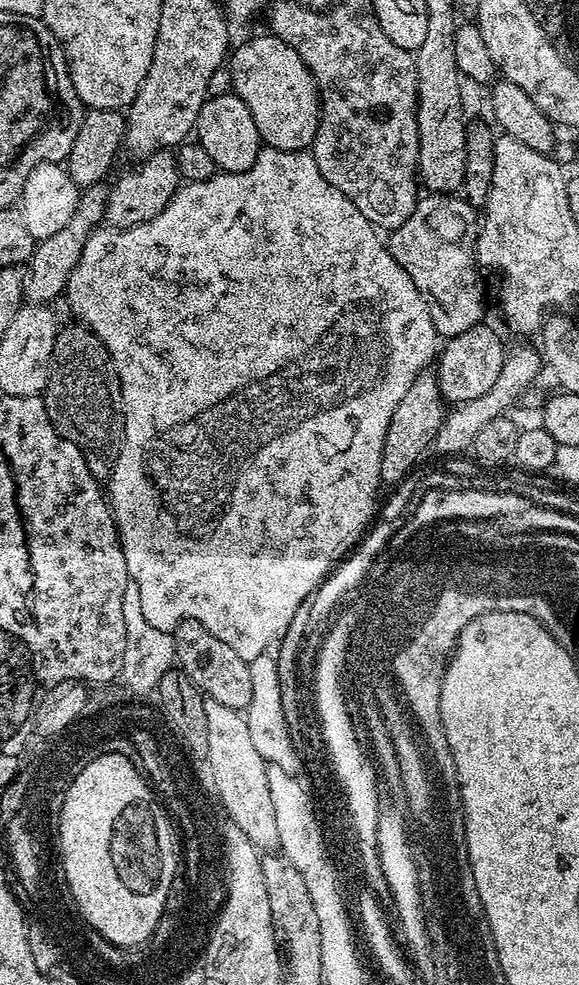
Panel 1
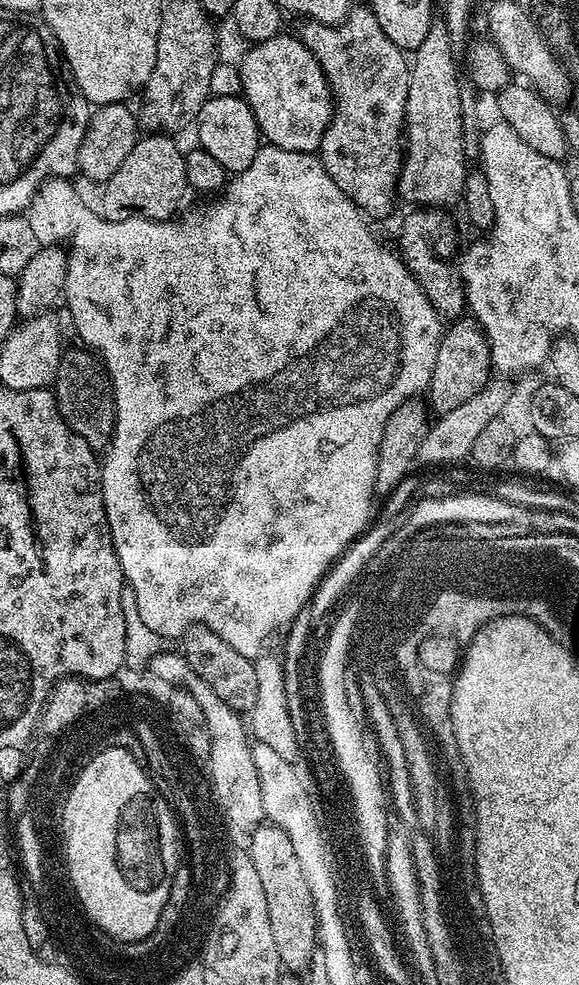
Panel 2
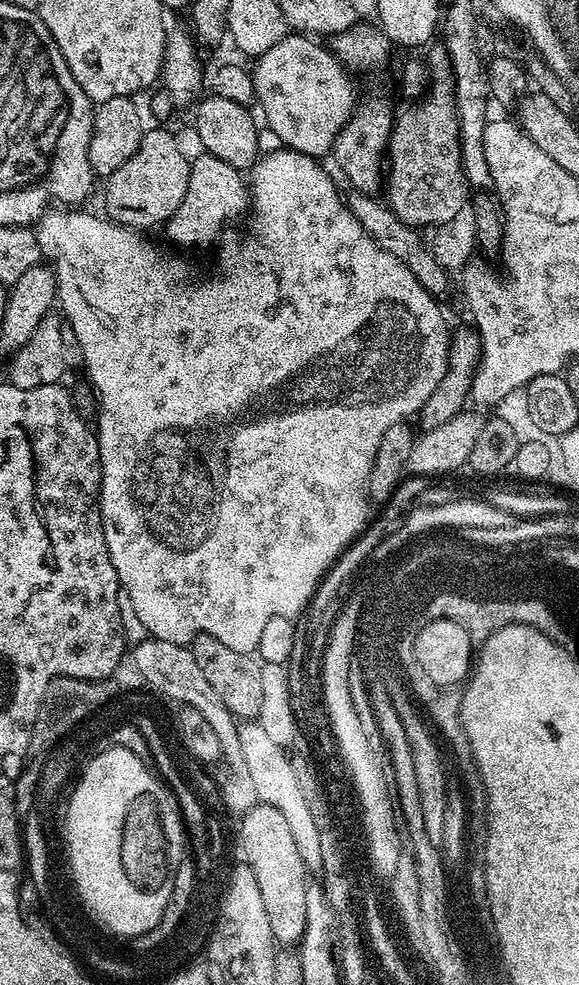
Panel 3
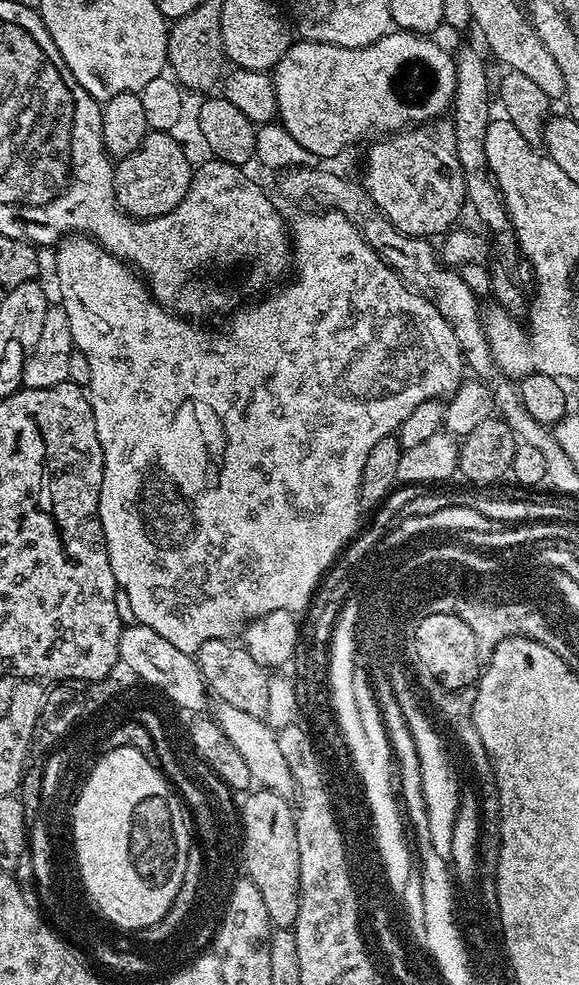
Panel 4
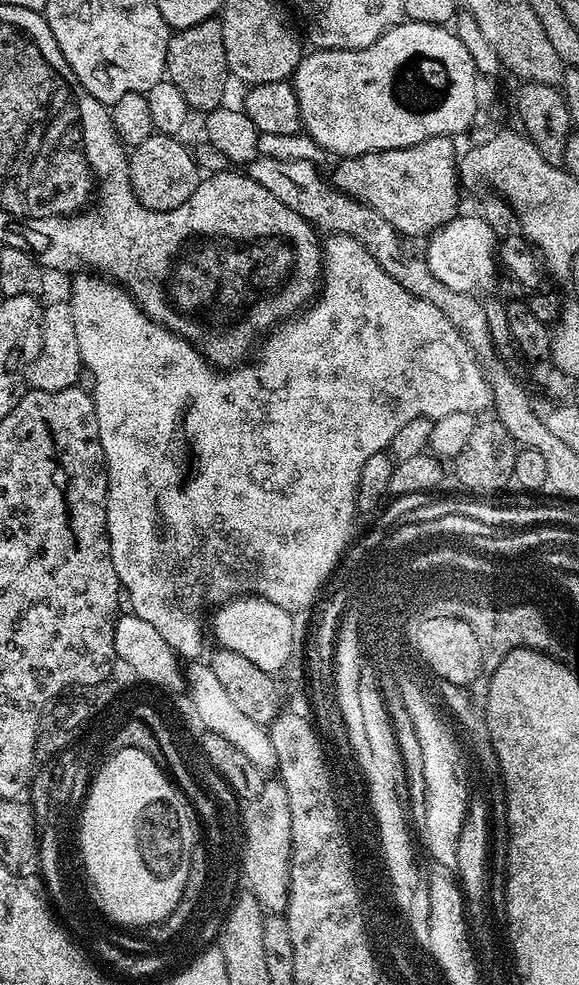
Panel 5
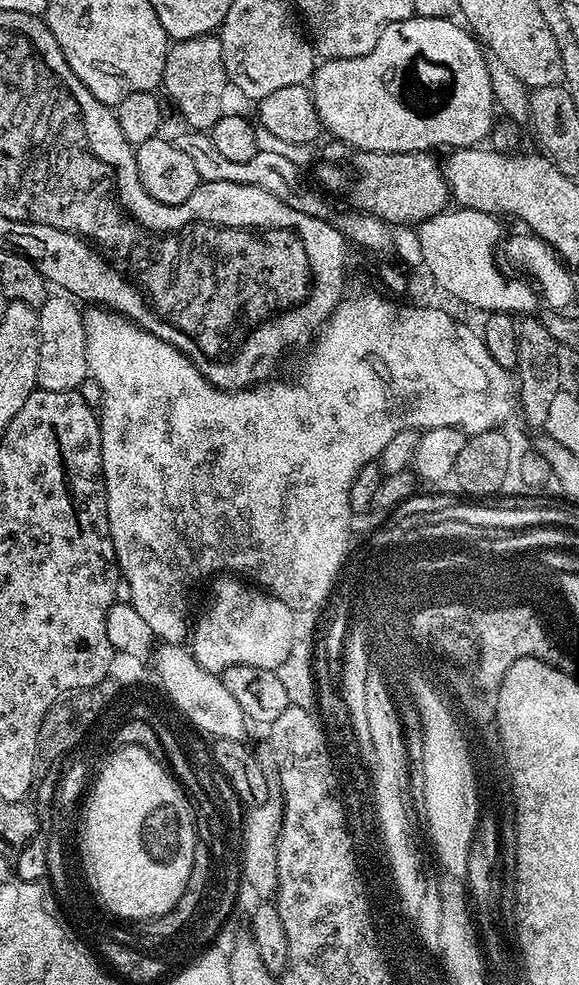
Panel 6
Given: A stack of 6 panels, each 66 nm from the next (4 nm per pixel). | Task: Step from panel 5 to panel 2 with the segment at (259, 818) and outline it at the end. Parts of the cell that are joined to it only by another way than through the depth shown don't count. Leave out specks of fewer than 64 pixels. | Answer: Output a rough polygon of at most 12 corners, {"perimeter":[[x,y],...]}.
{"perimeter":[[286,830],[246,845],[266,894],[281,965],[307,969],[316,911]]}

